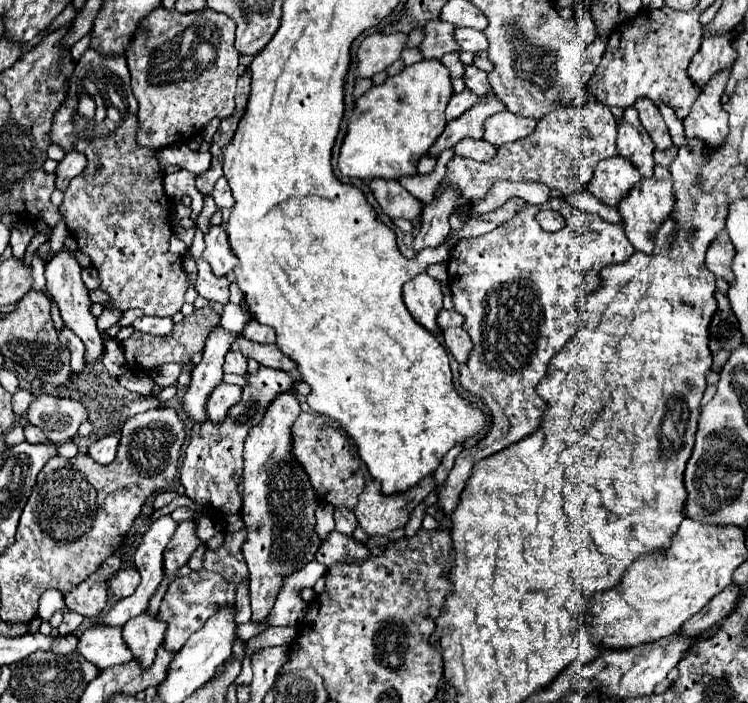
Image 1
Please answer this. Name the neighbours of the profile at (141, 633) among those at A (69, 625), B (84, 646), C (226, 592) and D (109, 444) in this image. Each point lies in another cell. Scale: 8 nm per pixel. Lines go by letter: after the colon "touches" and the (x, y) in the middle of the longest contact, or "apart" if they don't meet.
A: apart
B: touches (126, 643)
C: touches (166, 628)
D: apart

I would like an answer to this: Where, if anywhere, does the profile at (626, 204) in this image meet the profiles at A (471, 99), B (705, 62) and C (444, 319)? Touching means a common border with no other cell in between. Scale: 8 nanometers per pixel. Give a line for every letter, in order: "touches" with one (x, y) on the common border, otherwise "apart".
A: apart
B: apart
C: apart

